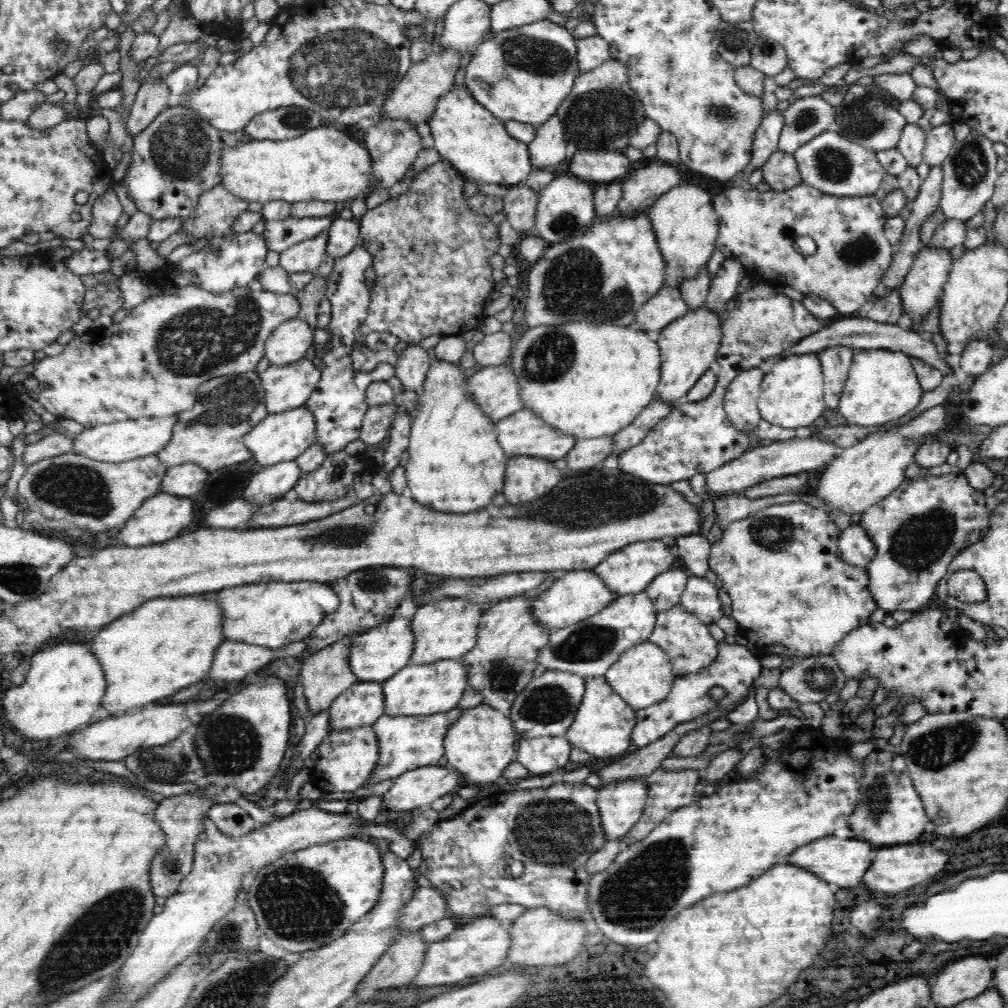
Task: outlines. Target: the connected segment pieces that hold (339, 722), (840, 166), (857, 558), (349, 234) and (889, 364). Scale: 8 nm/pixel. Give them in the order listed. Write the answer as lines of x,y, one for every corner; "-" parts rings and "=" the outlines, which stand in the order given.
359,681
336,697
331,704
331,730
373,726
385,713
382,682
=
835,128
803,144
793,155
803,183
834,196
873,195
878,188
881,188
882,181
887,173
880,164
875,150
864,148
862,145
840,136
=
851,523
840,533
837,552
848,566
867,566
876,549
864,527
860,523
=
336,218
328,230
326,252
330,258
346,256
354,250
358,240
360,225
359,220
=
888,348
855,350
854,362
848,379
844,382
844,391
839,403
839,412
848,423
877,428
890,420
908,414
922,400
925,394
920,386
910,357
904,352
893,352

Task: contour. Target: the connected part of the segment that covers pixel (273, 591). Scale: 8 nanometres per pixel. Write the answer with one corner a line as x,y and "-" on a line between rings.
300,581
300,582
258,582
227,588
215,594
224,615
221,623
223,638
232,642
242,642
261,647
271,648
275,653
278,649
302,641
324,621
326,616
332,615
338,608
340,599
328,583

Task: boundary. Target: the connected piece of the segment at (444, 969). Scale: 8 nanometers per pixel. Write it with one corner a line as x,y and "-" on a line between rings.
491,915
476,917
469,921
462,921
450,936
444,940
430,943
424,962
421,964
417,975
411,980
414,988
426,986
444,986
444,984
458,984
466,978
482,976
482,974
496,973
503,969
503,962
510,952
512,940
509,929
504,929
500,921

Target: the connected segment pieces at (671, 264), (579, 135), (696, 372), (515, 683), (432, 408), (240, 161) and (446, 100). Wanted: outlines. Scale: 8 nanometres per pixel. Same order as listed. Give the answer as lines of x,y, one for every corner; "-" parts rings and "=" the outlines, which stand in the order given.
680,182
664,192
656,202
646,211
652,223
653,233
656,235
658,248
665,262
665,285
678,286
682,280
690,280
700,274
700,270
708,264
717,242
719,234
719,220
712,204
712,197
701,187
=
610,57
596,68
584,71
578,75
574,86
560,103
557,115
565,128
567,143
574,143
577,150
598,150
598,151
622,151
630,141
630,138
638,132
638,125
644,120
644,105
637,98
634,90
630,88
627,68
619,60
=
702,304
700,308
689,310
684,316
673,320
663,332
660,332
660,337
656,341
661,359
657,392
664,403
675,405
684,401
692,386
710,369
710,364
716,362
723,336
721,328
723,316
724,314
712,312
=
521,595
502,599
480,618
476,644
461,659
467,672
467,686
481,692
487,704
510,719
513,700
528,686
536,668
539,650
548,642
549,632
542,628
532,610
534,598
=
435,359
431,362
424,384
425,392
420,396
422,407
418,416
412,420
407,448
409,458
405,468
407,493
422,506
450,514
484,510
498,492
503,492
508,459
498,442
495,423
480,411
468,393
470,371
461,369
463,368
444,360
=
324,123
290,140
253,140
248,144
222,147
221,184
246,202
307,200
345,202
363,196
372,178
372,161
359,132
347,136
=
454,84
450,92
440,96
428,124
442,160
450,163
468,181
503,184
509,189
526,180
534,169
528,144
512,138
503,121
476,102
465,84

